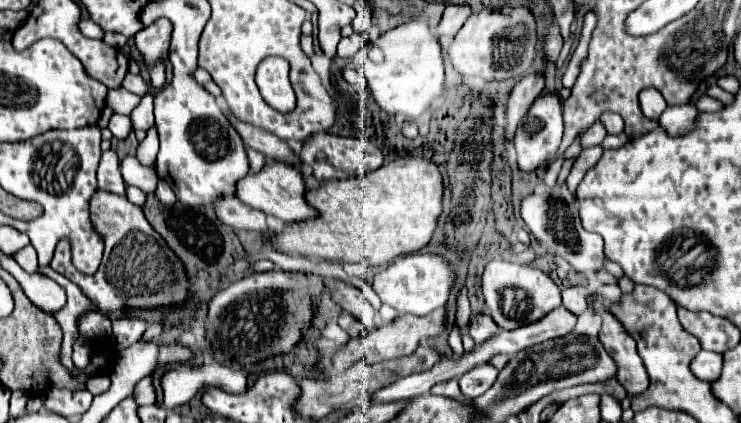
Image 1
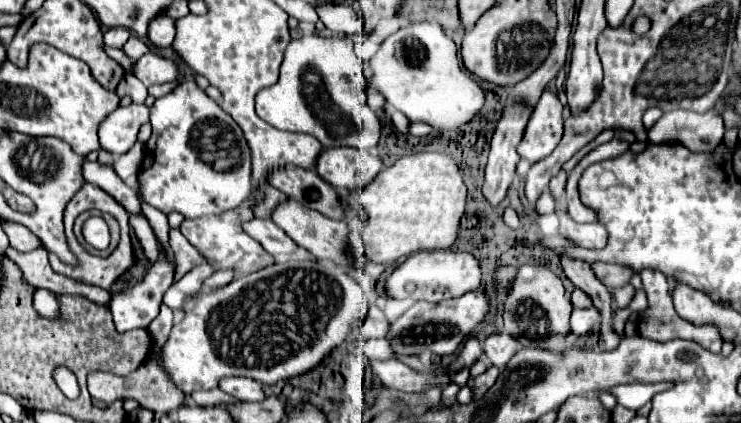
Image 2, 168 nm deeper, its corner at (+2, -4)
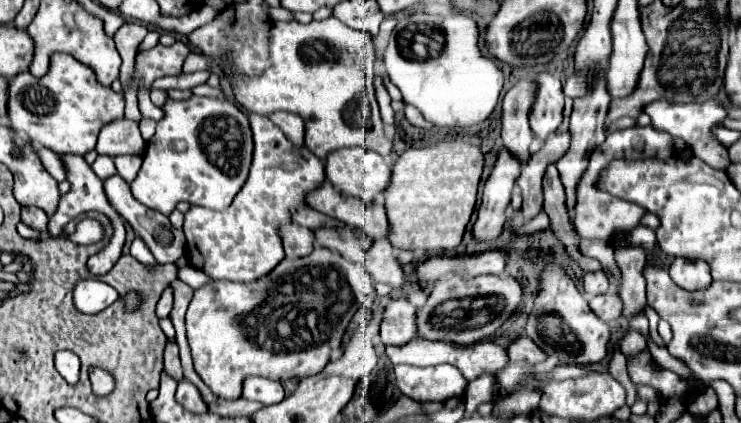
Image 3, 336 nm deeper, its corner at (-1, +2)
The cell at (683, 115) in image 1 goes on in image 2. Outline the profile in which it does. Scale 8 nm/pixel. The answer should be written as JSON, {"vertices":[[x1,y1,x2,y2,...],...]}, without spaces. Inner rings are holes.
{"vertices":[[711,108,705,114,685,110,665,112,661,120,649,128,647,136,651,144,679,142,693,152,707,152,723,140,723,132,725,124,721,120,721,114]]}

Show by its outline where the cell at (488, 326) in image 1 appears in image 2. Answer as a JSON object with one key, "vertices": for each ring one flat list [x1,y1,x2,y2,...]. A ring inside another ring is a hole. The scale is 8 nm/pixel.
{"vertices":[[495,332,491,336,485,338,483,342,483,354,495,364,495,366,505,366,509,362,509,358,519,350,517,340,513,340,513,336,503,334,503,332]]}

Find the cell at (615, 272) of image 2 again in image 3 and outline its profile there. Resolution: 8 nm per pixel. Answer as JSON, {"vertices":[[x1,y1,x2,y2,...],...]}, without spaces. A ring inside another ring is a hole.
{"vertices":[[634,246,628,250,616,250,616,262,622,270,620,296,624,302,626,320,632,320,634,316,642,314,646,308,646,280,642,276,646,258,648,254,642,246]]}

